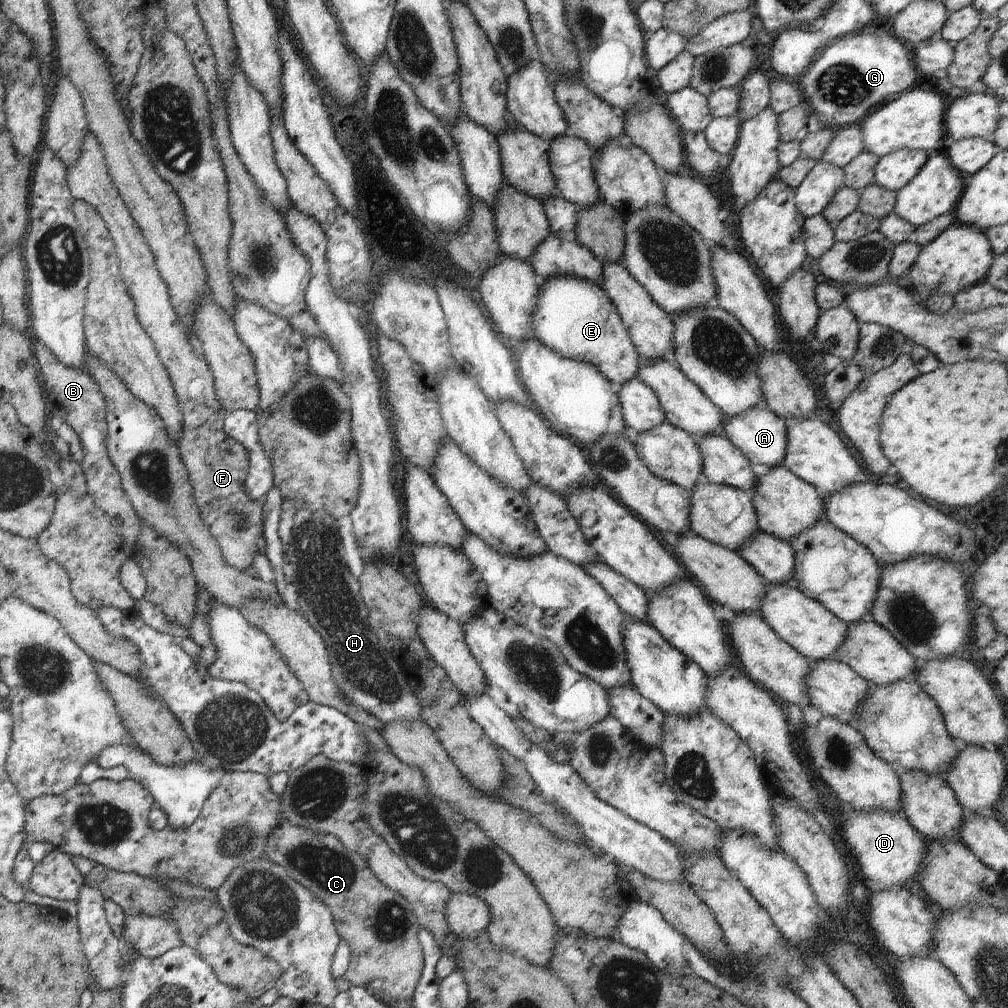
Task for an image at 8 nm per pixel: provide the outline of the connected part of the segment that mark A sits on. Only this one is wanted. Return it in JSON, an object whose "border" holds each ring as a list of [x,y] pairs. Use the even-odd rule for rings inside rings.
{"border":[[[756,405],[739,415],[723,418],[722,434],[739,448],[743,455],[758,469],[764,470],[781,465],[787,451],[787,428],[784,418],[774,414],[768,407]]]}

